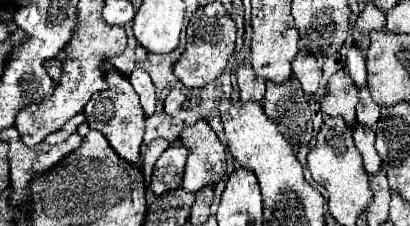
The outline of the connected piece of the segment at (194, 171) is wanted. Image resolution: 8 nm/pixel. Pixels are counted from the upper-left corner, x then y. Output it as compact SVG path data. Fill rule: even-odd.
M198 120L180 134L182 144L190 150L182 188L198 192L204 186L218 184L226 174L226 152L208 122Z

